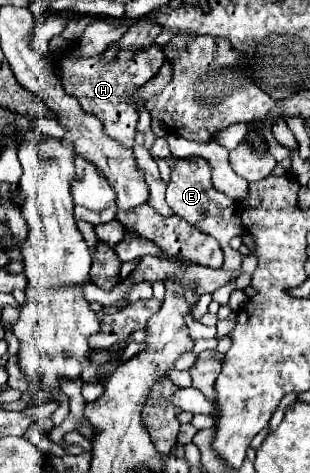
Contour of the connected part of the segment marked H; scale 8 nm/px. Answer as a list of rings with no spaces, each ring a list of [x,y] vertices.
[[[152,45],[146,51],[120,51],[116,63],[110,69],[102,69],[94,59],[78,59],[78,61],[68,59],[66,61],[66,57],[68,53],[60,55],[60,59],[56,60],[64,91],[76,97],[86,113],[92,113],[102,121],[104,133],[108,133],[108,137],[132,149],[140,105],[128,105],[126,97],[132,95],[136,89],[140,89],[140,85],[146,85],[160,71],[160,67],[164,65],[162,49],[158,45]]]

